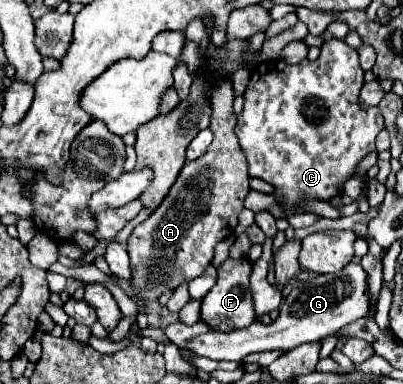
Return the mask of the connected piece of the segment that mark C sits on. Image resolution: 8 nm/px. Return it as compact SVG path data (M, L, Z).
M326 40L320 48L320 56L312 62L312 60L302 60L300 64L286 64L284 60L270 60L270 62L262 62L258 64L254 70L252 70L252 76L250 76L250 84L244 92L244 110L242 114L238 116L238 124L236 124L236 136L240 140L240 146L242 146L242 152L248 160L248 172L250 176L256 176L256 178L262 178L270 184L274 184L274 194L280 198L282 206L284 206L284 212L286 214L294 214L298 204L304 200L304 198L320 198L320 200L330 200L334 196L338 196L342 192L342 186L344 182L354 174L354 168L356 164L360 162L362 156L366 156L368 152L374 150L374 142L376 142L376 136L378 132L384 128L384 120L382 120L382 114L380 110L374 106L374 108L368 108L368 110L362 110L360 104L358 104L358 94L360 94L360 88L364 84L364 70L360 68L360 62L358 62L358 52L352 50L344 40Z

